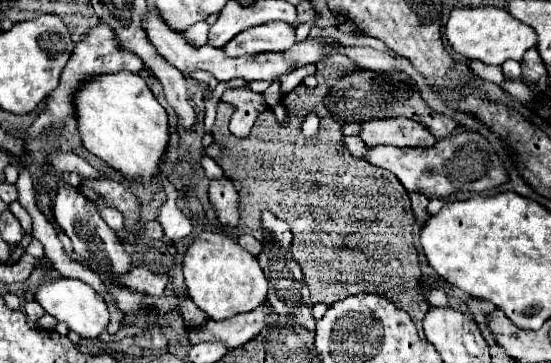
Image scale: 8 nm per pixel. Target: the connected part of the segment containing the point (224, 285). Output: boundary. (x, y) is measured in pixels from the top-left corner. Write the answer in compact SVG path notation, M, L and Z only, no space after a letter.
M202 231L200 235L196 235L184 253L182 271L188 297L214 321L254 311L266 301L268 281L256 257L224 233Z

